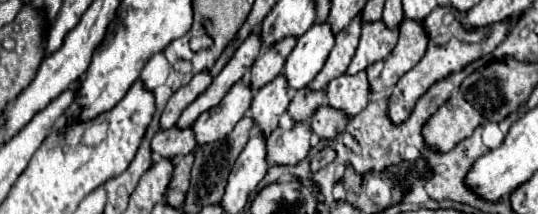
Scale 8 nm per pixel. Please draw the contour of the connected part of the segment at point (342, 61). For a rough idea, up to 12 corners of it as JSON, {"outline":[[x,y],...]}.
{"outline":[[356,16],[338,36],[320,70],[308,84],[322,90],[342,76],[356,52],[362,22]]}

